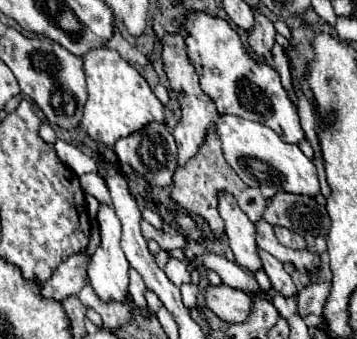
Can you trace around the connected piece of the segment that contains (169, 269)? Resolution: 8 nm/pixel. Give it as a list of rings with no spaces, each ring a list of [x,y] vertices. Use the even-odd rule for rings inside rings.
[[[169,259],[169,263],[165,265],[165,275],[167,275],[169,281],[175,283],[177,287],[191,281],[191,275],[189,275],[189,271],[187,271],[187,263],[185,263],[185,261],[179,261],[179,259]]]

